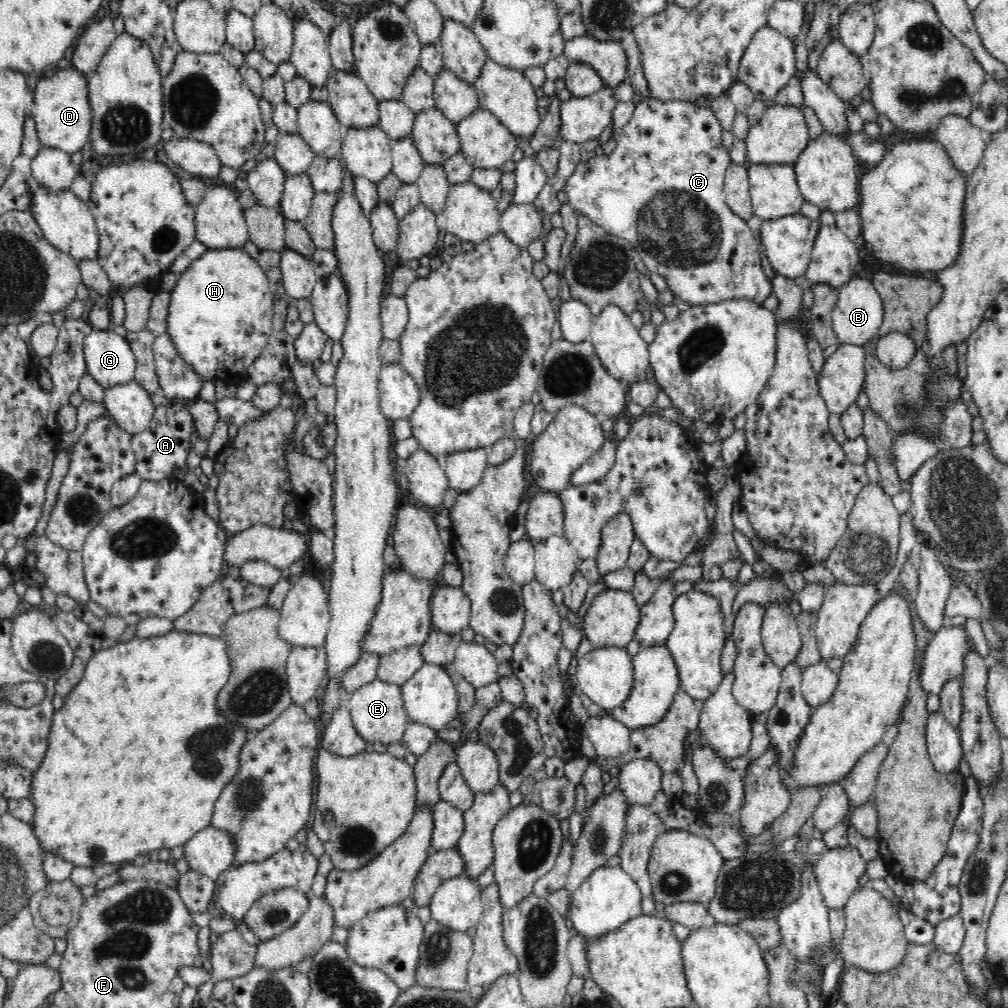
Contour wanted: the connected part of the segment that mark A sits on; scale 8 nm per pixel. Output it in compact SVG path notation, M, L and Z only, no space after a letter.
M174 401L173 405L155 407L150 426L132 435L132 448L137 460L135 472L143 481L159 481L171 477L176 467L181 467L190 452L190 435L193 426L193 416L189 407Z

